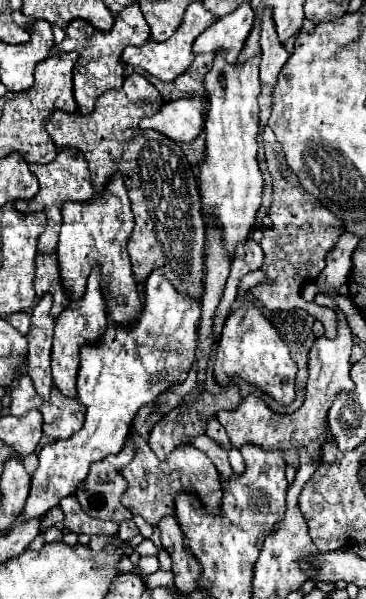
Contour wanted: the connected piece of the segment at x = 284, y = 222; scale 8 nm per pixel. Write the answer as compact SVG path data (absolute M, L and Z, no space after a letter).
M265 127L261 137L265 147L267 169L273 175L273 203L269 207L269 217L273 225L263 231L263 239L261 239L261 247L265 251L265 263L261 265L261 271L267 277L265 285L255 285L253 289L249 289L249 293L253 295L253 299L259 299L263 307L269 311L305 309L309 315L313 315L323 323L327 337L335 337L335 329L333 329L335 313L327 307L319 307L317 303L307 303L301 297L301 287L307 281L317 279L325 269L325 255L341 237L343 221L339 221L339 217L335 217L329 209L325 209L315 195L305 193L297 177L291 175L289 167L285 165L283 149L269 127Z

